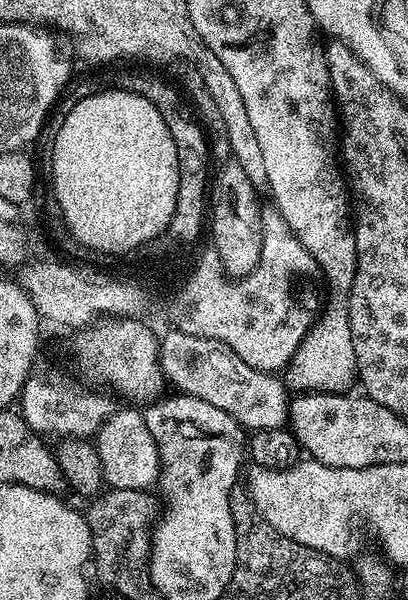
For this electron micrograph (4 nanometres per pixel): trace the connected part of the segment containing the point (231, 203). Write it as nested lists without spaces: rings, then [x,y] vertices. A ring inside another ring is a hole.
[[[232,158],[224,161],[216,169],[207,192],[207,204],[211,209],[211,228],[213,224],[213,248],[217,251],[216,259],[230,277],[240,278],[257,268],[263,250],[263,230],[261,217],[263,207],[257,201],[259,190],[247,178],[243,166]]]

